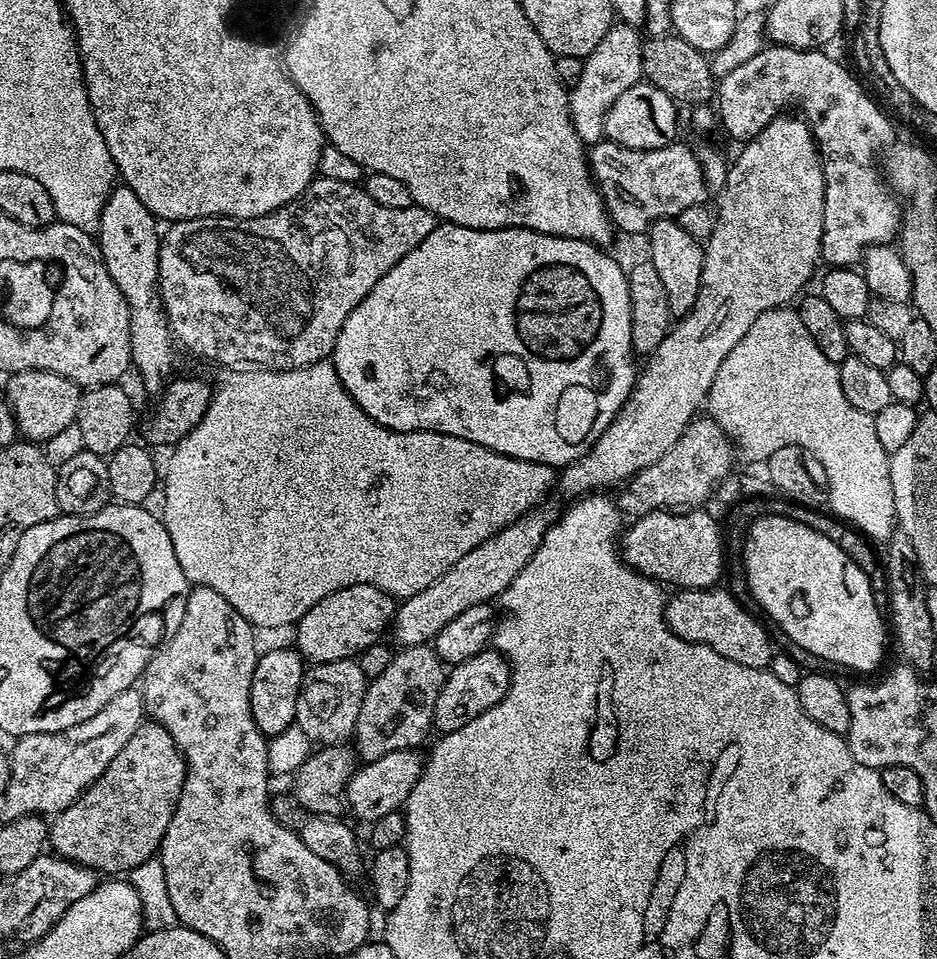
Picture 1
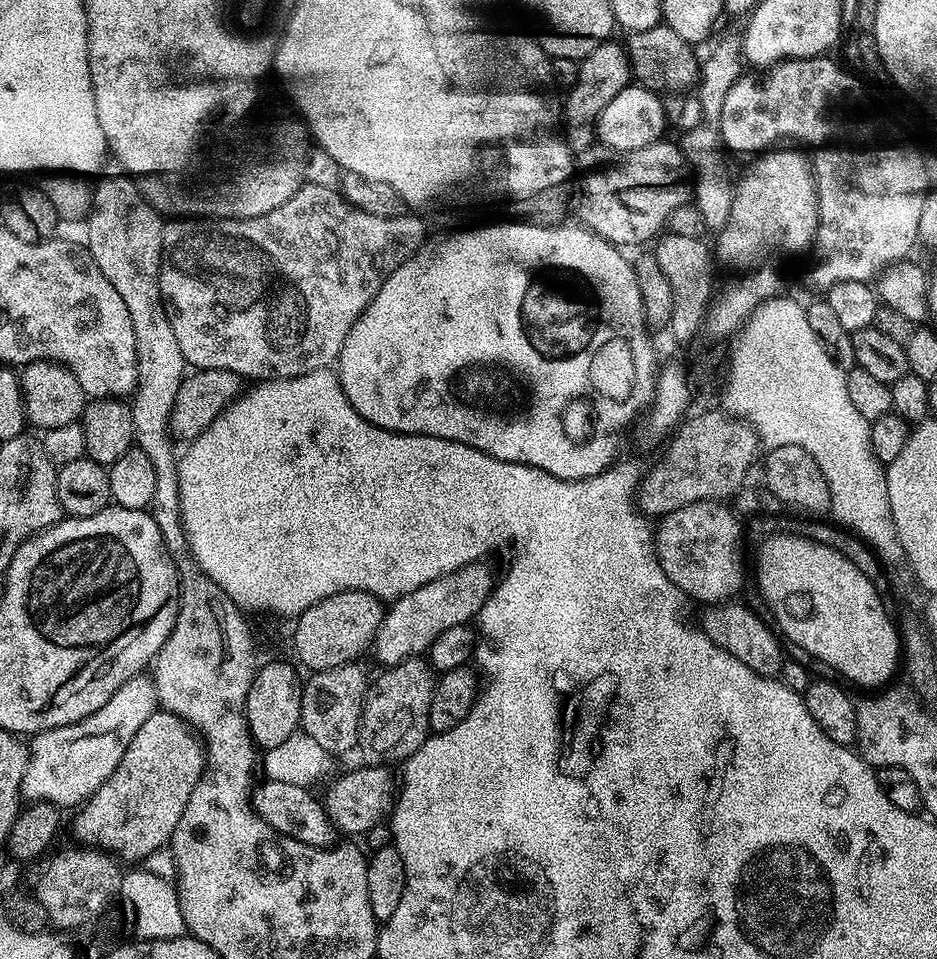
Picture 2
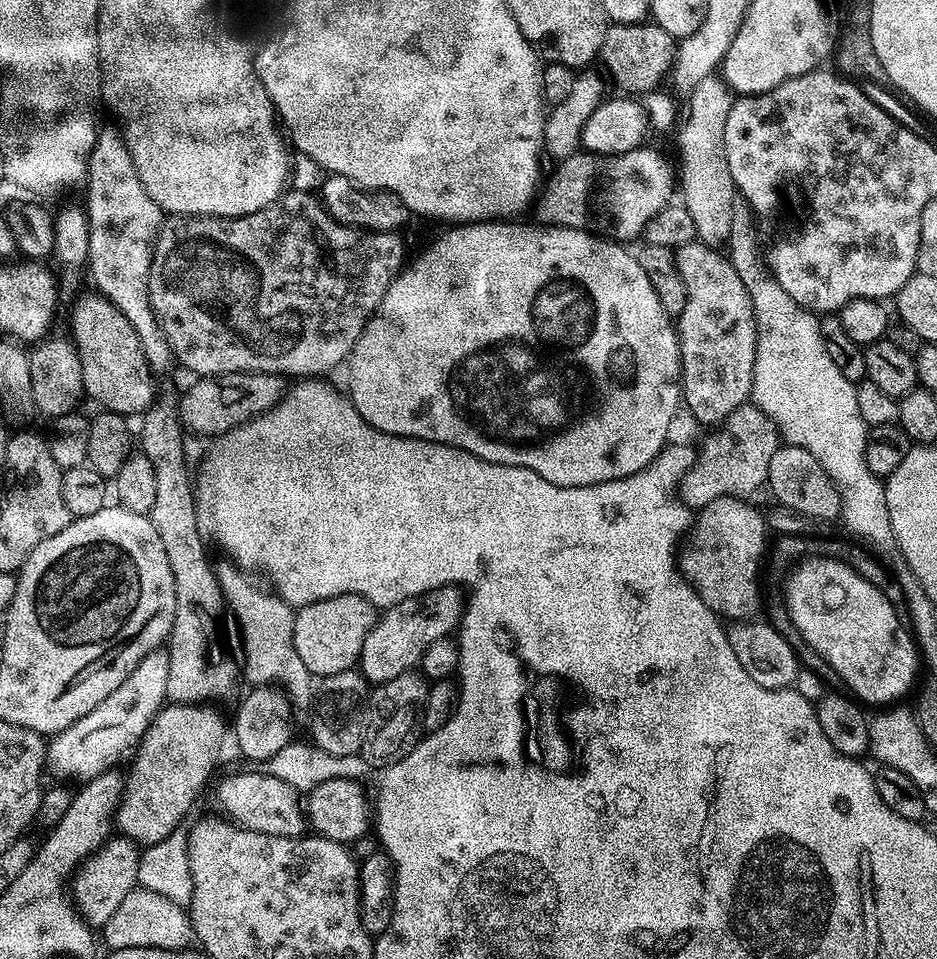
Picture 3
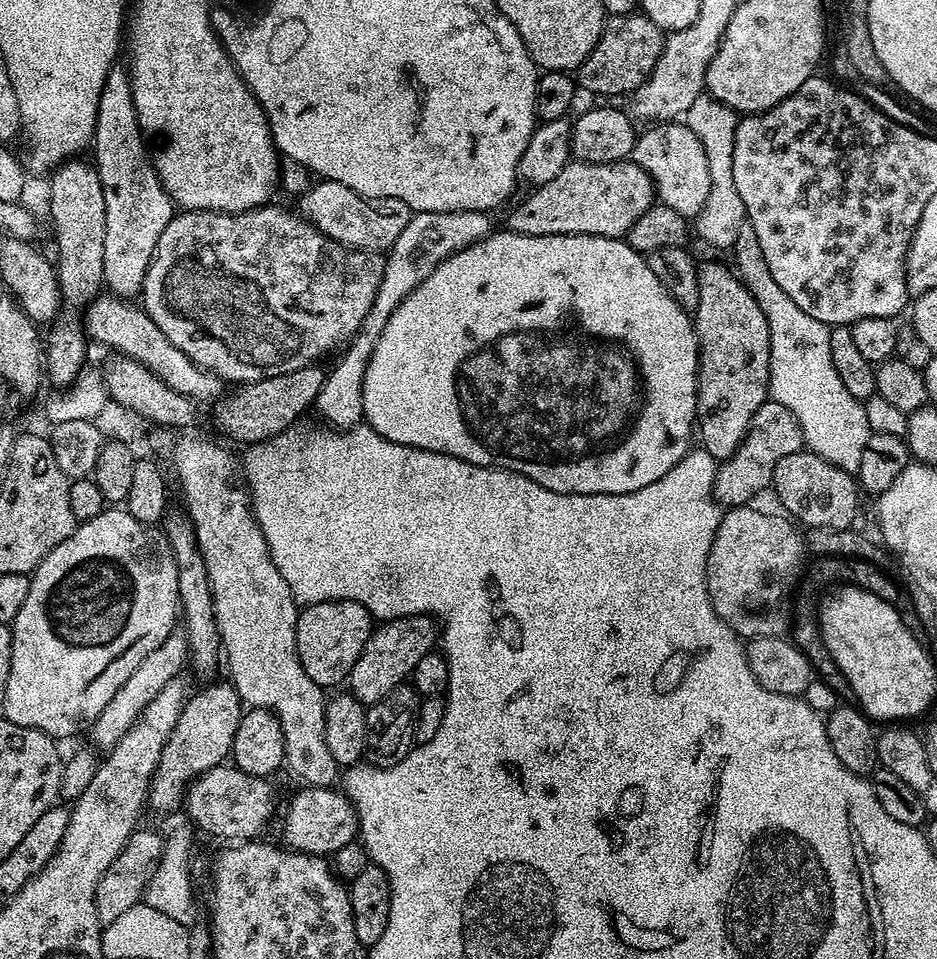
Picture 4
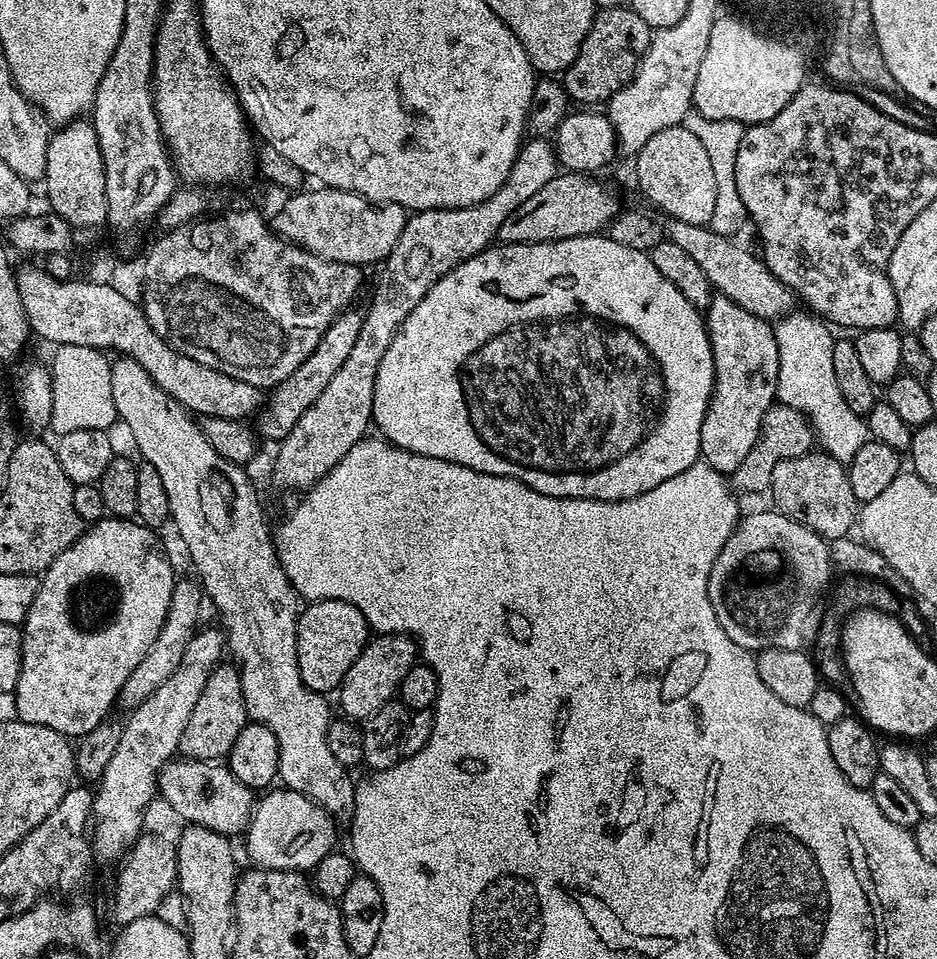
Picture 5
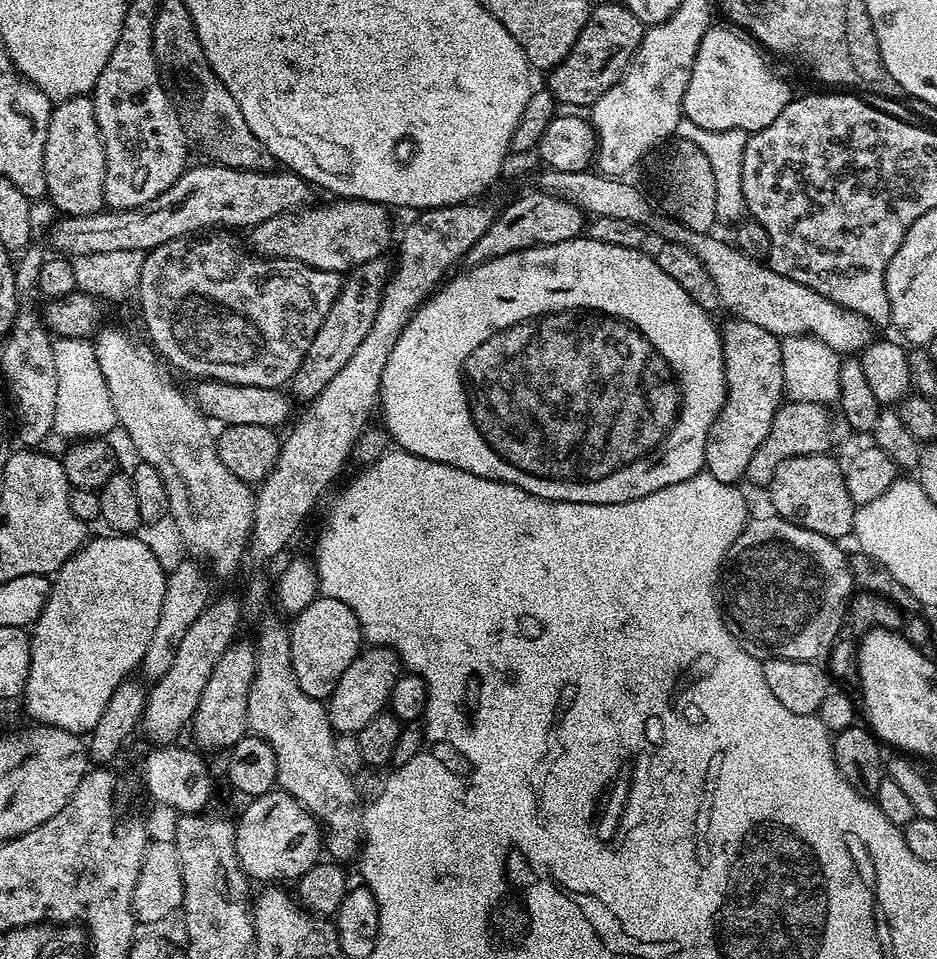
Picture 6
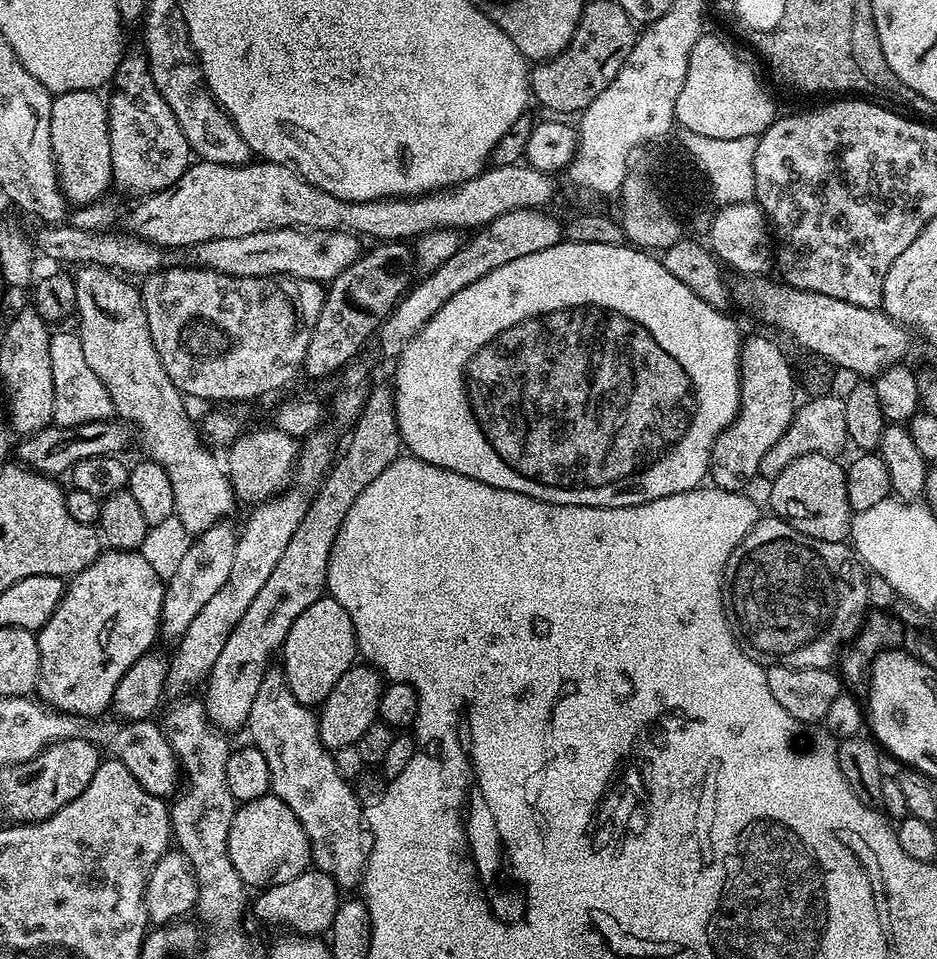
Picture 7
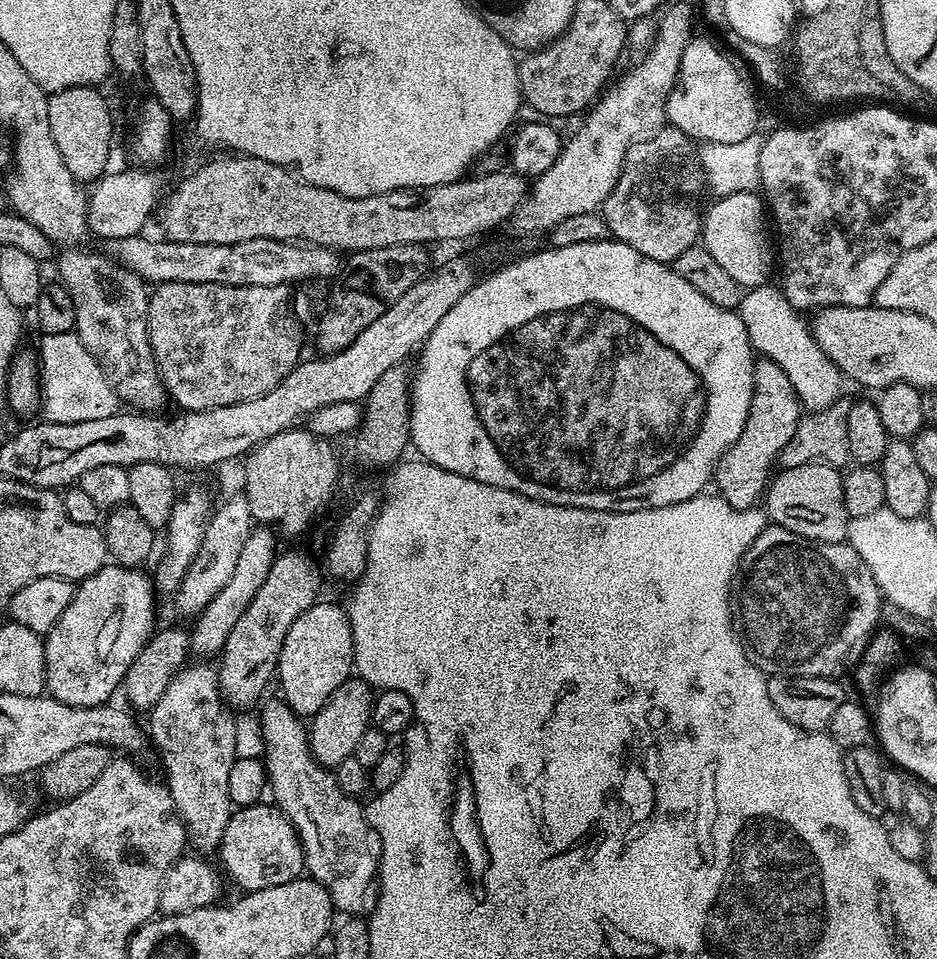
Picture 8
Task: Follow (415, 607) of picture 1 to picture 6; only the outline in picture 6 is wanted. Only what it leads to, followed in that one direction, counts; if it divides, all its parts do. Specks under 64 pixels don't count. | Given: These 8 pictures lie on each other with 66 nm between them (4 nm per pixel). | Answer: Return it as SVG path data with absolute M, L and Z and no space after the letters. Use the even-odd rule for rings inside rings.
M365 647L342 670L342 678L334 686L332 695L326 701L328 720L332 723L332 731L337 734L358 734L374 717L385 711L390 690L394 690L394 682L402 675L402 665L396 653L390 648Z

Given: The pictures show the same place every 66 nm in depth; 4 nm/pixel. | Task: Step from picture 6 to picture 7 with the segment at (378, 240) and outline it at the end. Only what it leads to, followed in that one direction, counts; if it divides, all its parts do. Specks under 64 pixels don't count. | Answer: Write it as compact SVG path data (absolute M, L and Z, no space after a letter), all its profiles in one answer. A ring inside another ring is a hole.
M271 228L246 238L218 238L190 249L197 265L227 276L271 276L330 282L362 255L361 237L351 232L318 232L307 228Z

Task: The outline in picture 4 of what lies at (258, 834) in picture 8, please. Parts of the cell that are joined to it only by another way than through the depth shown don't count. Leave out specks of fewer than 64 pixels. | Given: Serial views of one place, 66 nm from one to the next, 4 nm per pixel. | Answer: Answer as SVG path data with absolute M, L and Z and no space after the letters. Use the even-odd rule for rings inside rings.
M331 788L299 789L292 796L288 809L284 812L284 840L291 851L309 852L312 856L327 857L337 852L342 846L357 839L358 825L356 822L356 808L343 791Z

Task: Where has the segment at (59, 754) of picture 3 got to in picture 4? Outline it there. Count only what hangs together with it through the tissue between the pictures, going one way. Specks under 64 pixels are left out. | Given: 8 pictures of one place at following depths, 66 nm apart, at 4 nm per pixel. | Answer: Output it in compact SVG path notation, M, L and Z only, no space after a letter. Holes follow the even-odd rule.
M174 630L158 647L150 650L150 654L146 654L142 658L138 670L134 670L134 674L130 674L130 678L126 678L126 682L122 682L122 690L118 690L118 694L114 694L114 698L110 698L110 702L106 702L106 710L102 710L102 714L98 714L98 718L92 723L90 735L92 735L93 742L91 741L91 743L97 749L110 750L113 748L128 733L130 726L134 726L134 722L138 720L142 710L146 710L146 706L150 706L150 702L154 702L154 698L158 698L158 690L162 690L162 686L166 686L166 682L177 679L183 673L180 671L186 668L189 656L188 634L183 630Z

